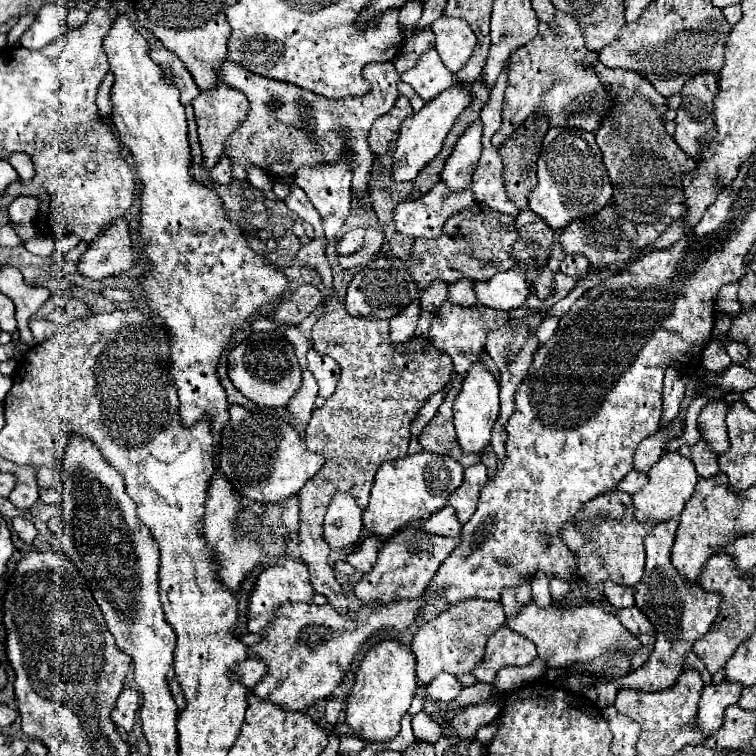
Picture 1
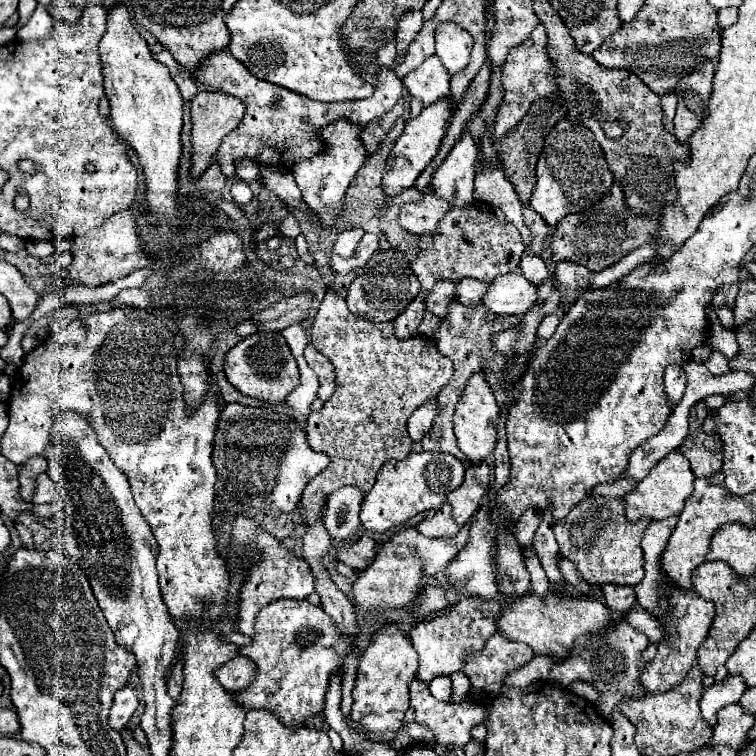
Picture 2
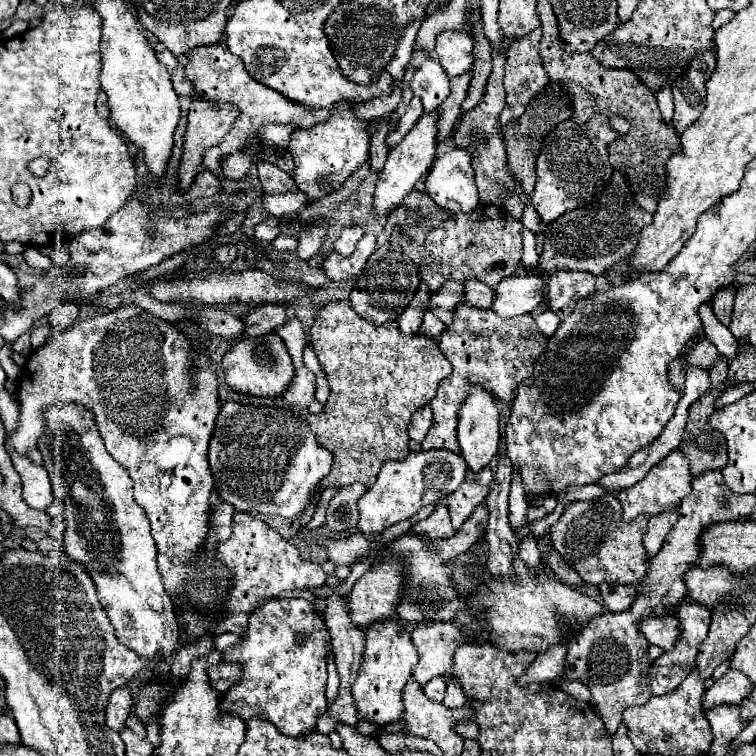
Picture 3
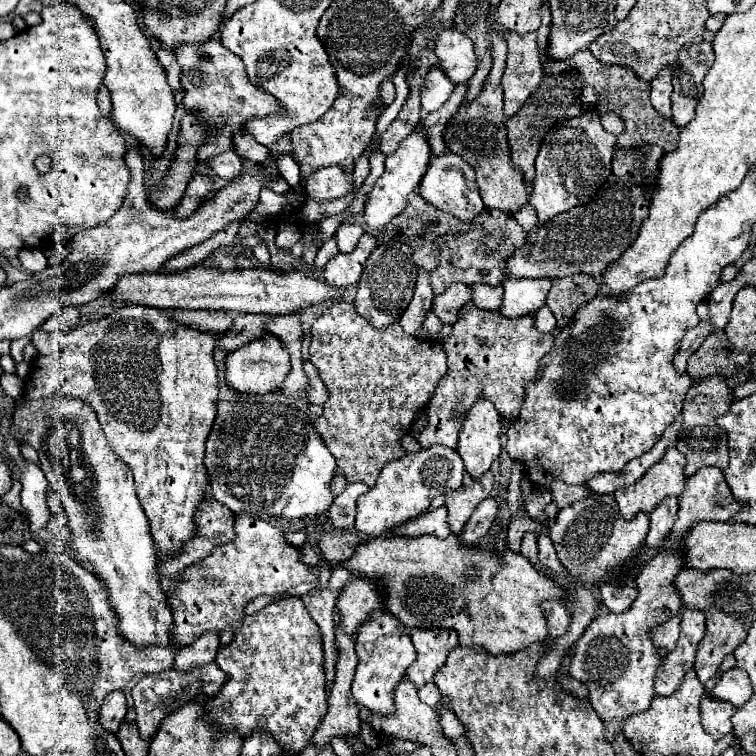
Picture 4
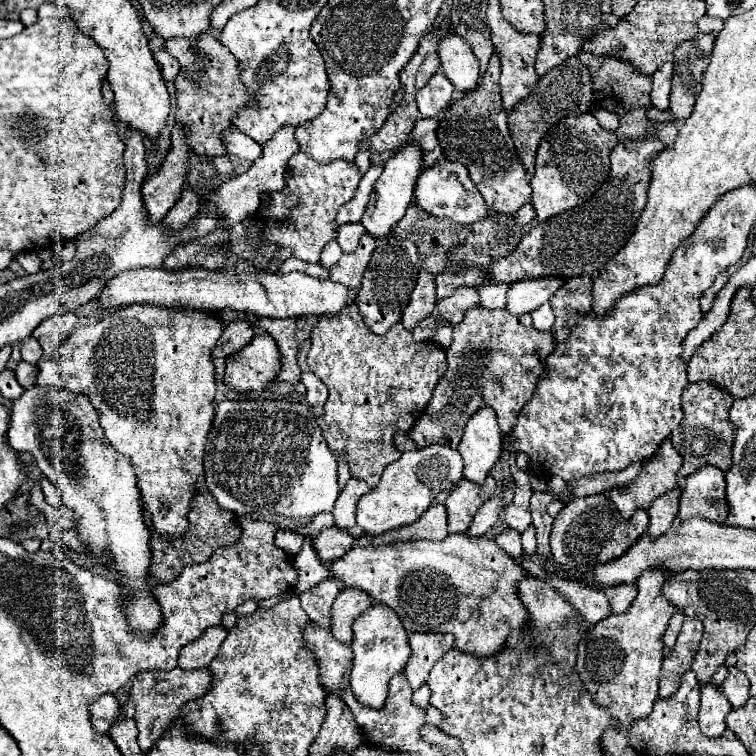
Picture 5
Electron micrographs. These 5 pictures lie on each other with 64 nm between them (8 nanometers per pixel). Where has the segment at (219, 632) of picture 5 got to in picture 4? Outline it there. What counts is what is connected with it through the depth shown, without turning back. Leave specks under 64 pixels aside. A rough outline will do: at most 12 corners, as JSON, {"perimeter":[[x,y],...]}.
{"perimeter":[[204,632],[176,654],[176,670],[210,664],[220,632]]}

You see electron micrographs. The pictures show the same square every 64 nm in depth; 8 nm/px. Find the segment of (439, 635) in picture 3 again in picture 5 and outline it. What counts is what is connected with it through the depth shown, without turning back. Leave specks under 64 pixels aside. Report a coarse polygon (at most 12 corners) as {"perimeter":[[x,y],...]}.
{"perimeter":[[412,632],[404,676],[412,690],[454,648],[452,634]]}

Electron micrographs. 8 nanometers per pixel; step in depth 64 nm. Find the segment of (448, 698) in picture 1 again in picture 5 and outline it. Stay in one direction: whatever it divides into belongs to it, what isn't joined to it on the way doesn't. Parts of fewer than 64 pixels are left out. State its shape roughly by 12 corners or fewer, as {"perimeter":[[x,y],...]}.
{"perimeter":[[424,684],[412,694],[412,704],[426,708],[430,688]]}

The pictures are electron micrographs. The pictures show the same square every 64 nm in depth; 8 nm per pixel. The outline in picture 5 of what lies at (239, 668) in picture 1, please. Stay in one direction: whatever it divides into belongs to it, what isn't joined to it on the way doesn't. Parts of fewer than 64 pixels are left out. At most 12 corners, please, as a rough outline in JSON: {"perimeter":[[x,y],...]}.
{"perimeter":[[208,668],[138,672],[132,684],[144,754],[188,700],[208,692]]}

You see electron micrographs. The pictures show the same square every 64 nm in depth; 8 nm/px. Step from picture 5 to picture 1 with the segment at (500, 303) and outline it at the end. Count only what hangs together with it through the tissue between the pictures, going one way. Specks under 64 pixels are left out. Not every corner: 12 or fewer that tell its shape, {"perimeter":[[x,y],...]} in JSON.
{"perimeter":[[468,278],[450,284],[448,300],[476,306],[474,282]]}

